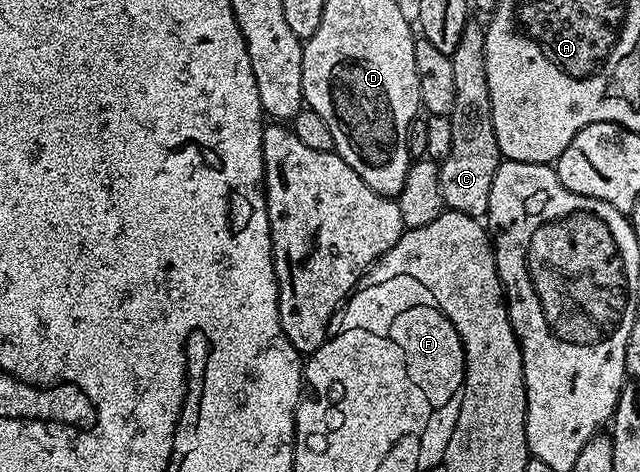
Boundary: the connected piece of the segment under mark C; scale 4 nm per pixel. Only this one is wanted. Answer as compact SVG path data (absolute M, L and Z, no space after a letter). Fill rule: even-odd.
M471 18L466 21L464 34L460 34L456 50L450 53L452 82L456 85L456 102L449 114L452 150L440 162L438 173L443 205L452 212L482 218L488 210L492 178L496 178L496 170L504 157L496 142L496 130L492 126L492 102L488 98L488 70L484 54L486 30L476 20Z

